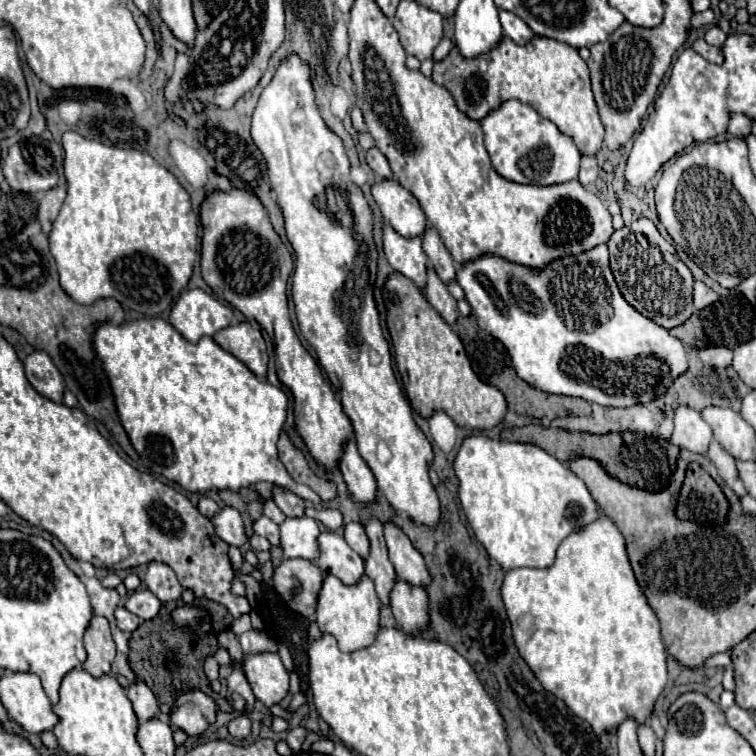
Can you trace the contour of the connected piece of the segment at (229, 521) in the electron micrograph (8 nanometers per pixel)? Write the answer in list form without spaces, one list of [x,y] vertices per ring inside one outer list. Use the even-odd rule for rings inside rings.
[[[223,507],[215,517],[215,531],[219,533],[219,537],[233,545],[233,547],[241,547],[247,543],[247,533],[245,533],[245,525],[241,519],[241,513],[233,507]]]

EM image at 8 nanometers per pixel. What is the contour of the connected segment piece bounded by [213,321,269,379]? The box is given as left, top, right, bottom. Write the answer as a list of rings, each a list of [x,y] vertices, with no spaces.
[[[247,321],[221,329],[213,337],[227,353],[243,361],[259,379],[265,379],[269,356],[261,330]]]

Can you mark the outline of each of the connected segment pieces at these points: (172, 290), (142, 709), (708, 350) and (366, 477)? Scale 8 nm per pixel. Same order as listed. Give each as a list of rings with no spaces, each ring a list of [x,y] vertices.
[[[73,131],[63,135],[63,149],[67,199],[49,233],[51,255],[55,257],[61,287],[79,305],[93,305],[99,299],[113,297],[129,311],[143,317],[159,317],[175,305],[187,287],[197,257],[199,219],[193,213],[189,193],[175,175],[149,153],[111,147]]]
[[[137,681],[133,683],[129,689],[127,689],[127,695],[133,703],[133,709],[139,717],[139,721],[149,721],[149,719],[155,719],[157,713],[159,713],[159,703],[153,695],[153,691],[143,683],[143,681]]]
[[[717,345],[717,347],[705,347],[699,351],[699,357],[703,363],[713,365],[713,367],[727,367],[733,361],[733,353],[729,347]]]
[[[349,441],[345,445],[341,463],[339,463],[341,475],[347,483],[347,489],[351,493],[351,499],[355,503],[373,503],[377,497],[377,483],[369,469],[369,465],[363,461],[363,457],[357,451],[355,441]]]

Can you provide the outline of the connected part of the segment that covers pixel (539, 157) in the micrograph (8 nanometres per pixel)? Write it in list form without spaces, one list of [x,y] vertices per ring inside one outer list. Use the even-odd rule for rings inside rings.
[[[517,99],[503,101],[481,119],[481,127],[493,167],[505,179],[529,185],[553,185],[577,179],[581,159],[577,145],[569,135],[561,133],[555,123],[541,117],[531,105]]]

